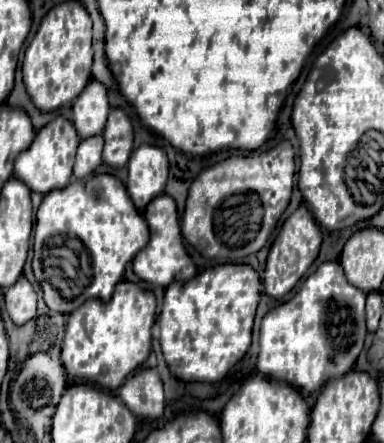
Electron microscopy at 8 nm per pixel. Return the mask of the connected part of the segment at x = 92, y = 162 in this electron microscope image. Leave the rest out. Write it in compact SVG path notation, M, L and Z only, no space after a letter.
M94 135L90 139L80 141L80 147L76 153L76 163L74 163L74 177L76 179L90 175L102 163L102 147L104 147L102 135Z

